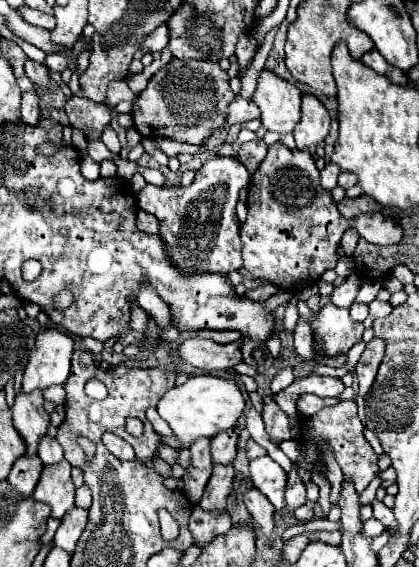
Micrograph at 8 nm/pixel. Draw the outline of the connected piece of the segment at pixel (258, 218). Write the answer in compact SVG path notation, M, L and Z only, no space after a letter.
M276 142L268 146L268 154L260 168L254 172L250 180L250 192L248 192L248 218L240 228L242 236L242 258L244 268L254 278L264 278L272 284L276 284L280 290L286 292L302 292L304 288L316 284L320 276L334 268L338 262L338 248L340 238L348 228L354 228L362 232L362 238L366 238L372 244L396 244L402 238L402 228L390 220L384 218L380 212L374 214L360 214L354 220L346 220L336 210L336 202L330 198L330 192L320 186L320 172L310 156L308 150L288 150L284 144Z

